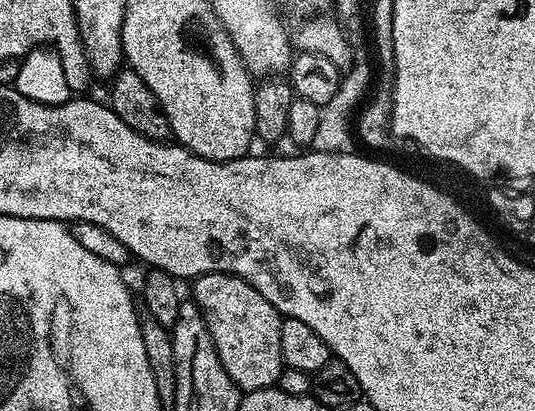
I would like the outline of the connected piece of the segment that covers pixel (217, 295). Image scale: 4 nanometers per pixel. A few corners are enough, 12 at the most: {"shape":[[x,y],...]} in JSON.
{"shape":[[243,278],[192,281],[242,393],[281,377],[282,315]]}

